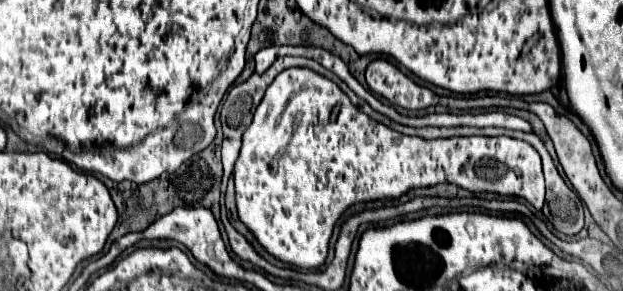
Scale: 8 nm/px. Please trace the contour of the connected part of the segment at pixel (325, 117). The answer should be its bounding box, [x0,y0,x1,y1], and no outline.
[233,67,545,269]

